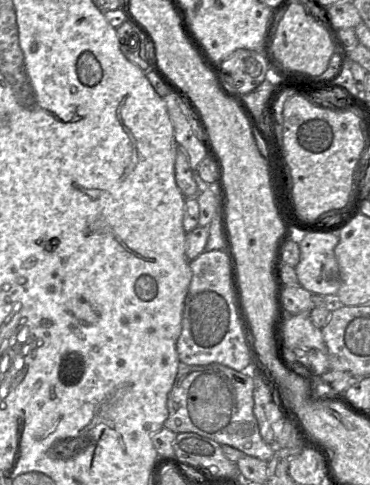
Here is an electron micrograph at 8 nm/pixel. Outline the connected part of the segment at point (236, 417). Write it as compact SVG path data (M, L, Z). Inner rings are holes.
M180 362L175 381L167 397L168 416L164 427L177 434L197 433L268 462L276 446L265 442L260 434L253 412L253 389L254 378L249 365L242 371L237 371L218 363L187 365Z

